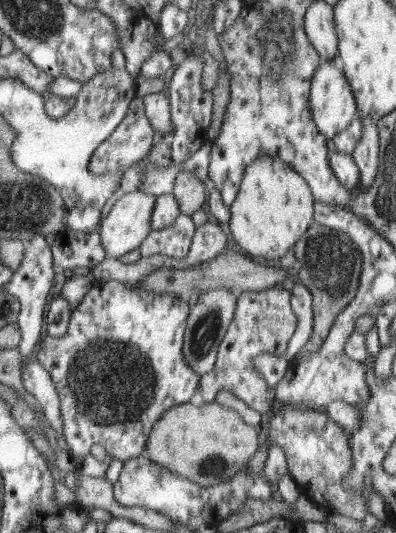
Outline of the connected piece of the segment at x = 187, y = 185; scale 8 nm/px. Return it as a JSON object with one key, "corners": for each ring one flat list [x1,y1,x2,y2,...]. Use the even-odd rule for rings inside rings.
{"corners":[[183,171,175,182,173,195,178,202,180,213,191,216,202,210,205,203,205,190,203,181,196,177,192,171]]}

